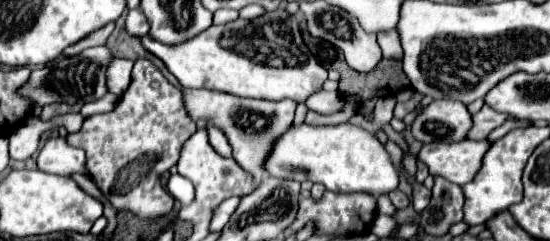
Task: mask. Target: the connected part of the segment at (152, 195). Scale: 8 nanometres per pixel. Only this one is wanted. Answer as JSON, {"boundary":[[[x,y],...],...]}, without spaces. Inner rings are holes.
{"boundary":[[[136,60],[132,68],[132,82],[122,94],[118,106],[108,114],[92,114],[84,120],[84,126],[78,134],[68,134],[68,142],[86,152],[88,176],[94,180],[98,190],[108,198],[116,212],[132,212],[138,220],[156,220],[172,212],[174,198],[162,188],[160,176],[172,168],[180,158],[180,148],[196,132],[196,124],[186,116],[182,106],[180,88],[172,86],[164,74],[150,60]]]}

